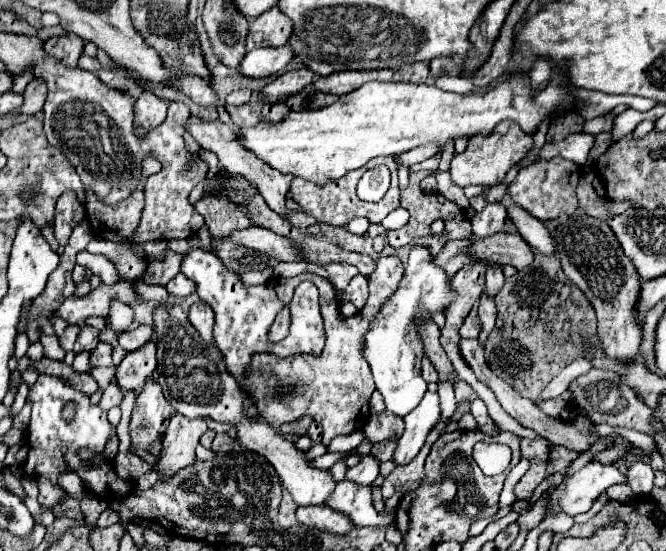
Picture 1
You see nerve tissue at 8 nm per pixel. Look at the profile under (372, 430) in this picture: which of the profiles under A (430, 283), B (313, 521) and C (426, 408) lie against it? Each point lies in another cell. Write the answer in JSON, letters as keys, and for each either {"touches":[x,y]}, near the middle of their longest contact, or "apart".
{"A":{"touches":[394,413]},"B":"apart","C":{"touches":[404,427]}}

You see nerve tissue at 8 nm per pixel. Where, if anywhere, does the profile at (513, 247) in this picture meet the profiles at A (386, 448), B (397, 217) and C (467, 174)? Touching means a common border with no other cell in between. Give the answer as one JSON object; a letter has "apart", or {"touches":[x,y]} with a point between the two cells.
{"A":"apart","B":"apart","C":"apart"}

